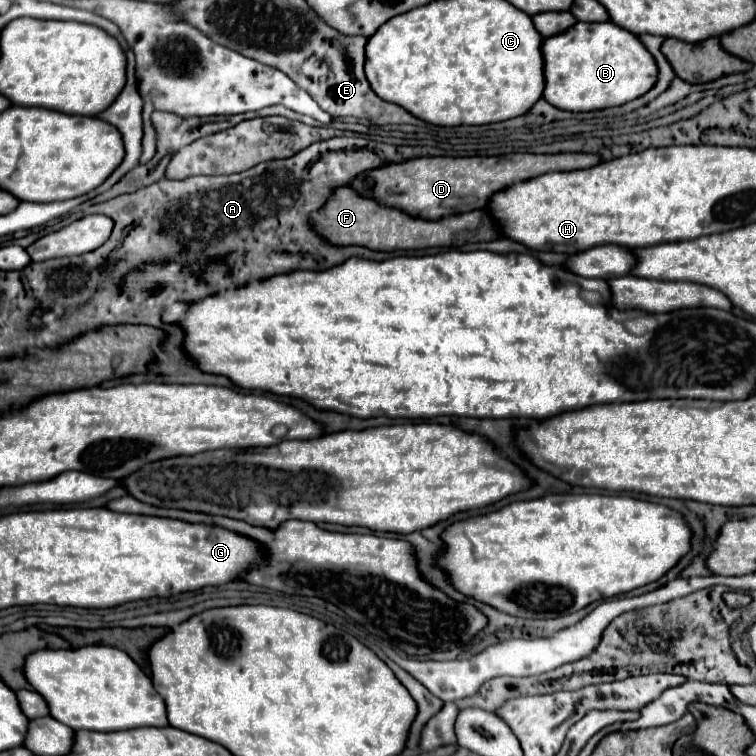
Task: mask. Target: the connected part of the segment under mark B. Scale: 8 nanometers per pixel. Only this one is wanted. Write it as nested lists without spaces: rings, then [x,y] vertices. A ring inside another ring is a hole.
[[[576,23],[562,35],[546,39],[544,51],[544,99],[564,111],[596,111],[606,107],[624,105],[646,91],[658,81],[658,65],[642,41],[618,27],[606,23]]]

